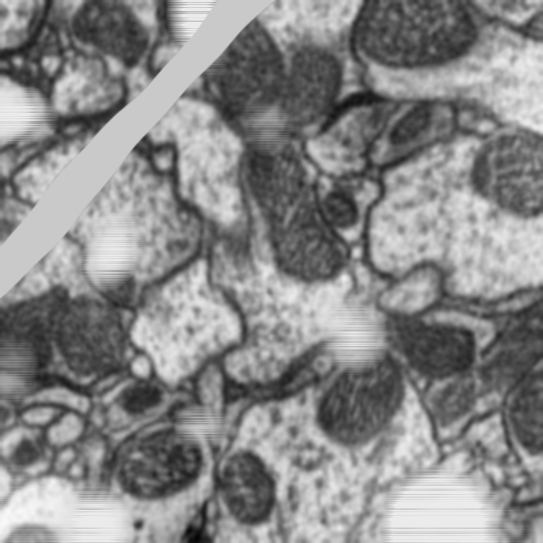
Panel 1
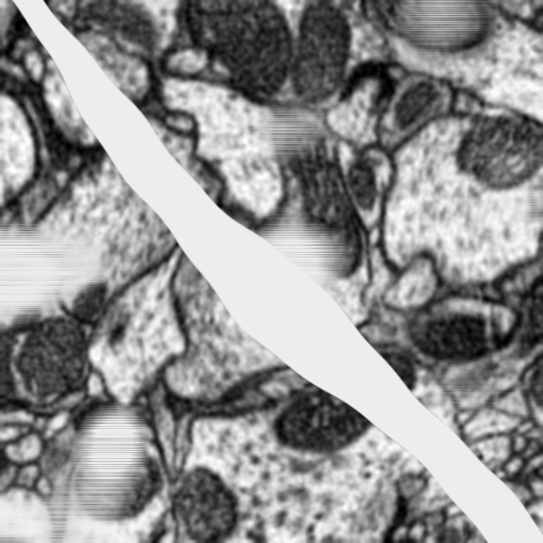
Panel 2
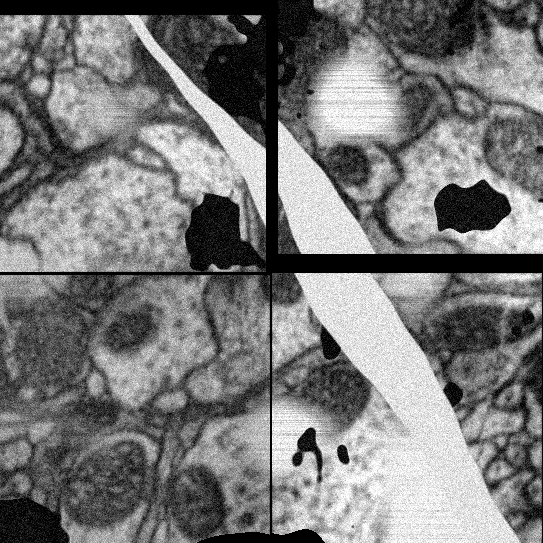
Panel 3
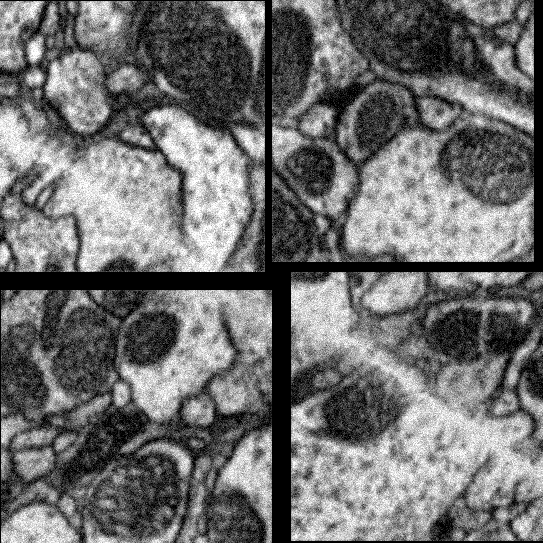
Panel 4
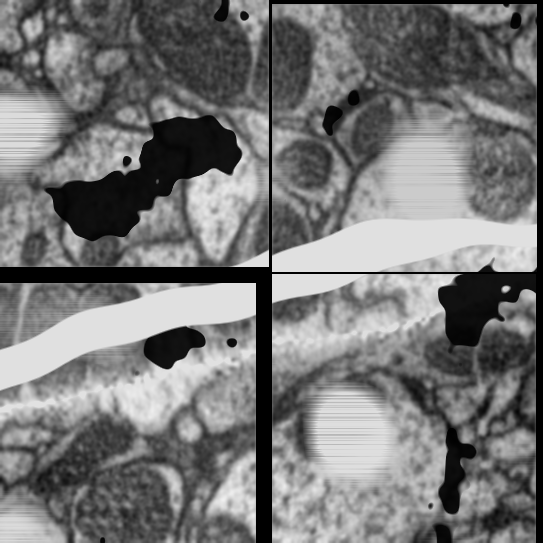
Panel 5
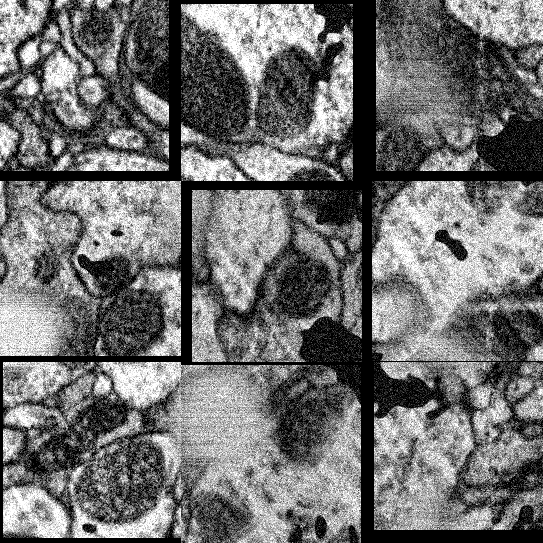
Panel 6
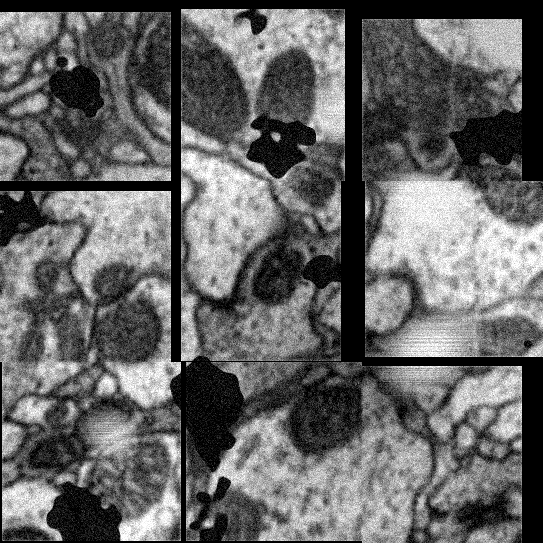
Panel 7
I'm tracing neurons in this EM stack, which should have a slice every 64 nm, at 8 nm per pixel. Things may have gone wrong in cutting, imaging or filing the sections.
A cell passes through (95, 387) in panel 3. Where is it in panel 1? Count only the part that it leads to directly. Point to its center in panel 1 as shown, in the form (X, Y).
(142, 367)

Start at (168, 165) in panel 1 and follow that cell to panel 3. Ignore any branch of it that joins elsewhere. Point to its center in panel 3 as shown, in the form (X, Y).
(142, 156)

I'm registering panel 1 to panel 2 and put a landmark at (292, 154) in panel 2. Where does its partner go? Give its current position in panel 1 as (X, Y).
(259, 183)

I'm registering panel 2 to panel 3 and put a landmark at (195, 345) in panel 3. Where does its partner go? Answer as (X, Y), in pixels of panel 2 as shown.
(162, 343)

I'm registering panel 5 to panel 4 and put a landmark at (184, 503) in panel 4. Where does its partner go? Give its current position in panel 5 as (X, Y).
(175, 521)

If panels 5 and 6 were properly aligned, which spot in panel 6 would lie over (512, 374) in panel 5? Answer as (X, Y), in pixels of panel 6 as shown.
(524, 354)

